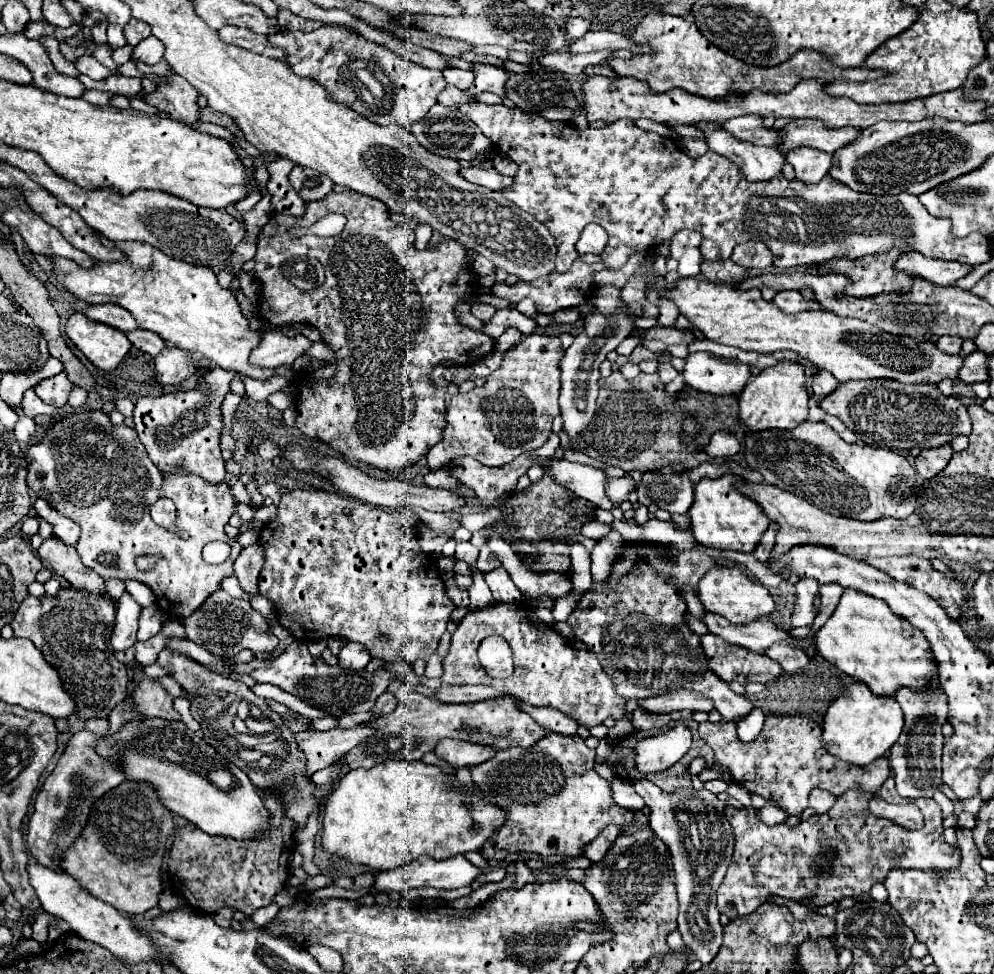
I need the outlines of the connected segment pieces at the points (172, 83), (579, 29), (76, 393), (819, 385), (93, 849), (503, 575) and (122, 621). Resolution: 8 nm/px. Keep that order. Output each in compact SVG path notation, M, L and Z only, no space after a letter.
M168 73L164 79L164 83L156 83L156 89L146 95L146 103L168 113L172 119L192 125L198 119L196 89L176 73Z
M568 17L564 19L566 23L566 31L570 39L580 39L588 29L590 29L590 21L582 19L582 17Z
M74 387L74 391L70 393L70 399L68 399L68 405L72 407L72 409L80 409L80 407L84 407L84 403L86 403L86 391L84 389L80 389L80 387Z
M820 371L820 373L818 373L818 379L814 381L814 393L820 395L820 397L826 397L826 395L832 393L838 385L840 385L840 381L836 381L836 377L832 377L832 373Z
M124 781L94 803L82 837L64 855L64 871L96 899L126 915L140 917L158 905L162 857L174 829L174 817L158 799L156 787L148 781Z
M496 567L488 573L484 573L484 579L494 595L494 601L498 601L498 603L520 603L522 601L522 593L512 583L512 579L504 567Z
M124 593L118 599L116 605L116 621L114 621L114 631L110 637L110 643L114 651L124 651L130 649L136 643L136 631L138 631L138 615L142 607L132 599L130 593Z

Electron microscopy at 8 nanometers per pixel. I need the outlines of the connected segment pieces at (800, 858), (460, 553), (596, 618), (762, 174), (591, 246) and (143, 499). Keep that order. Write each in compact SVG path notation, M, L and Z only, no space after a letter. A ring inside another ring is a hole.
M892 777L876 791L876 797L888 803L914 803L922 809L924 827L920 831L908 831L890 819L880 819L864 813L872 793L848 791L840 795L834 807L818 817L816 821L802 821L798 827L776 825L766 827L758 817L754 807L736 809L726 807L726 817L734 831L734 855L718 889L718 911L730 919L744 917L756 911L768 895L780 895L784 899L804 897L804 893L816 893L816 905L822 907L844 897L858 897L868 893L874 883L884 881L886 873L894 867L898 869L922 869L936 875L944 875L956 869L962 861L960 849L952 847L942 837L942 811L934 799L904 799L896 793ZM830 857L832 871L816 873L812 869L814 859Z
M464 541L464 543L456 545L456 557L462 559L462 561L466 561L472 567L472 571L476 571L474 563L476 563L476 557L478 557L478 549L470 541Z
M628 543L622 555L616 557L616 561L612 563L610 575L600 583L594 581L592 589L582 593L566 623L574 629L574 635L582 643L586 643L588 649L596 653L596 657L600 657L600 665L604 665L604 671L612 677L616 693L620 697L644 699L664 695L674 689L692 689L706 695L724 721L736 721L754 705L744 695L734 693L726 681L722 681L716 673L710 671L708 657L700 643L700 635L696 635L686 625L688 605L682 595L682 587L696 589L700 577L706 571L718 569L722 565L698 549L680 551L672 547L672 557L668 557L668 551L670 547L662 543Z
M722 129L714 131L712 135L706 135L706 141L712 151L736 163L736 167L748 181L770 181L782 175L784 155L776 153L776 149L772 147L744 145L744 141L728 137L728 133L724 133Z
M588 225L580 239L578 239L578 253L600 253L600 249L604 249L608 237L604 233L604 229L600 229L600 225Z
M66 413L44 433L38 445L28 449L26 457L28 487L36 495L48 491L50 505L82 527L76 549L84 565L92 567L102 579L136 579L154 591L158 599L156 603L166 615L184 619L220 589L222 579L234 575L232 565L242 547L224 531L224 525L236 505L230 485L210 483L180 469L162 473L148 457L148 451L140 443L136 431L126 425L112 427L106 413ZM162 497L174 501L178 509L176 523L180 529L188 531L190 539L178 539L176 535L154 525L150 519L150 505ZM216 539L226 541L232 547L232 553L228 561L210 565L202 559L202 547ZM102 553L116 555L120 561L108 565L106 569L98 561L98 555ZM138 555L160 557L152 571L138 571L134 565Z

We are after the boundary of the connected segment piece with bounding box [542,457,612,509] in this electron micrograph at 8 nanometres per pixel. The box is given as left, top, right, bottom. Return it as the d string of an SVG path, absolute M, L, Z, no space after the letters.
M542 459L542 469L546 475L554 479L554 483L570 489L582 499L588 499L594 507L600 509L612 509L612 501L606 495L606 475L604 471L582 465L582 463L572 463L566 459Z

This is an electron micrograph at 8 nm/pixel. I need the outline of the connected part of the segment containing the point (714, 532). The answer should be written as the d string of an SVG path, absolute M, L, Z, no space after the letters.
M726 473L718 479L704 477L694 487L694 503L690 513L692 519L692 533L700 545L716 547L716 549L734 549L750 553L758 545L760 537L768 529L768 517L762 513L760 505L752 501L750 497L744 497L744 493L738 491L740 481L746 481L744 477L734 477L732 473Z

